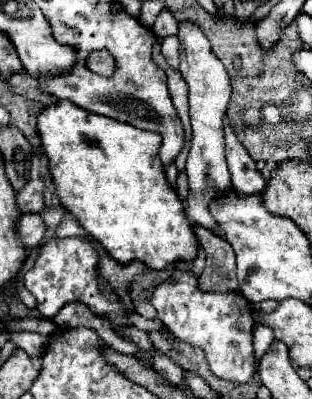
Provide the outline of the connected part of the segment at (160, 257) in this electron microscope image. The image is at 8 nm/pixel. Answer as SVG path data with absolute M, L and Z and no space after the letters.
M68 100L46 108L38 116L38 132L62 206L76 216L90 238L100 242L116 262L144 262L150 270L162 270L174 262L196 260L200 244L194 234L194 224L184 212L182 200L166 180L164 164L158 156L158 148L162 144L160 134L86 112Z

